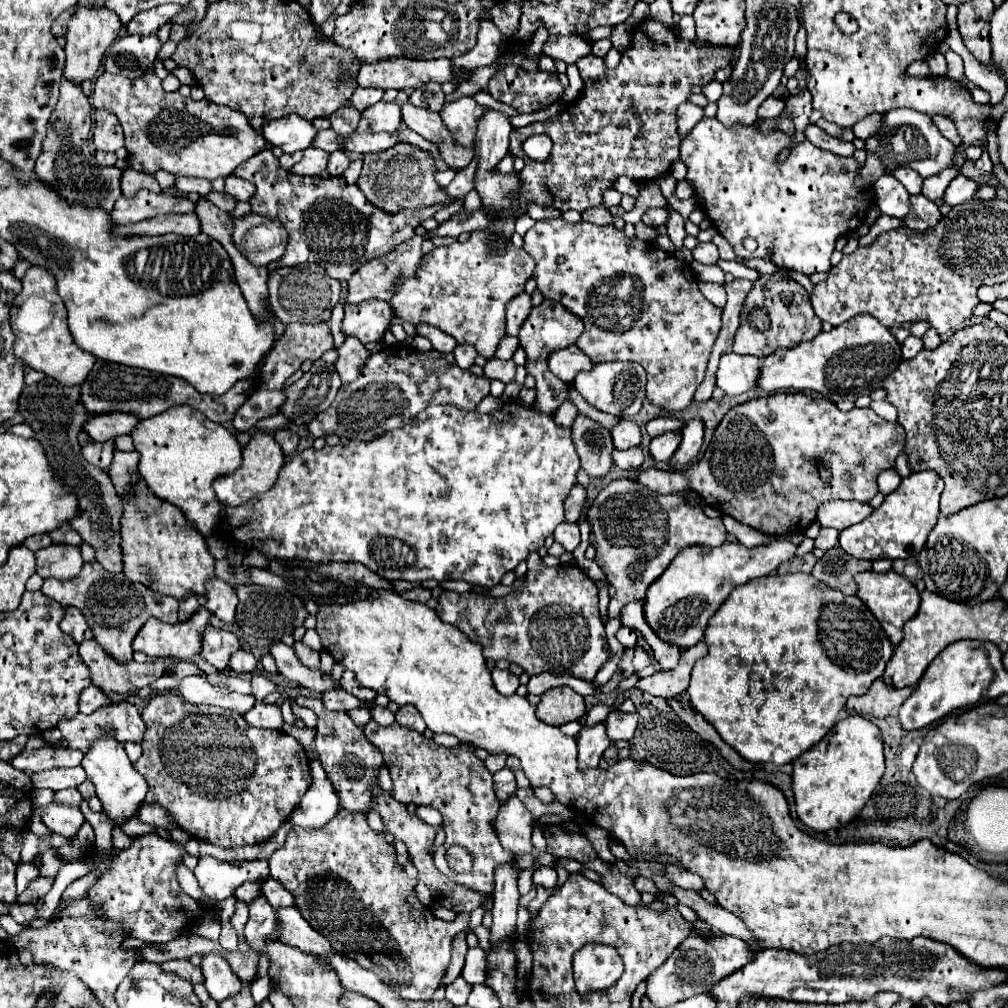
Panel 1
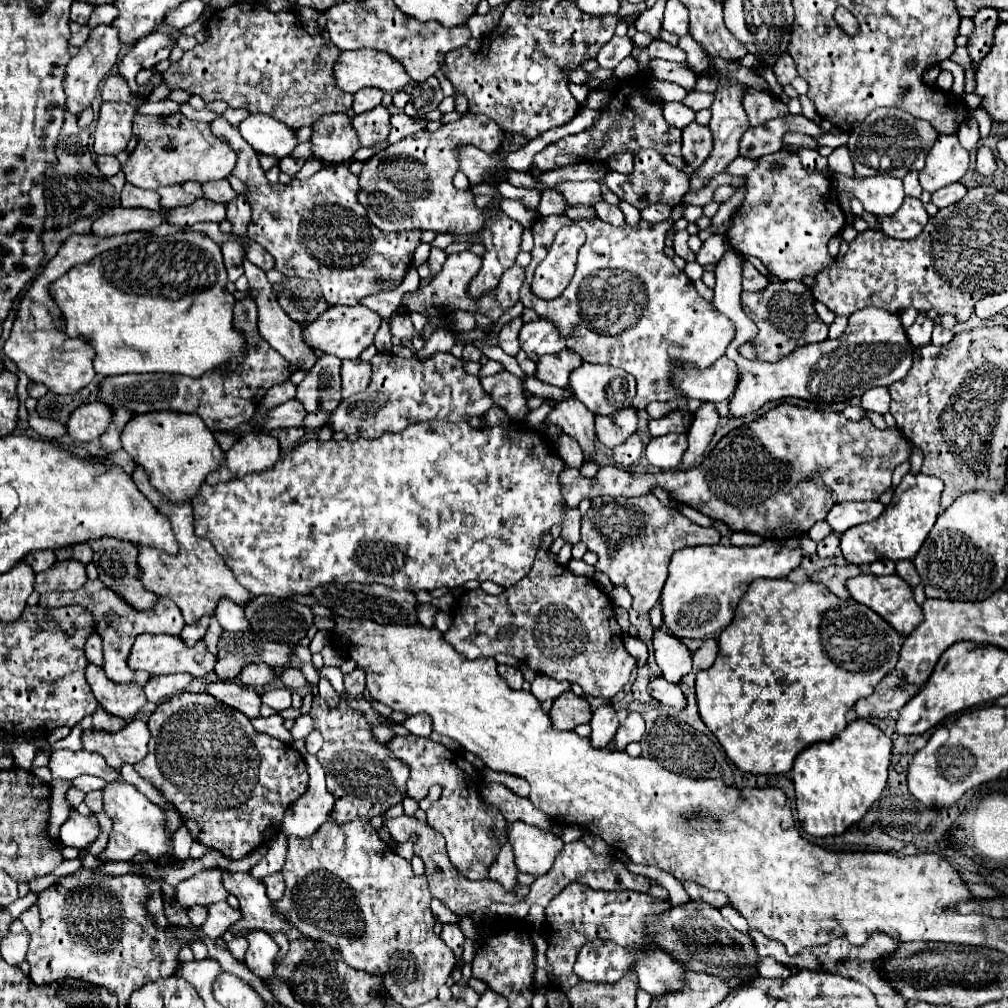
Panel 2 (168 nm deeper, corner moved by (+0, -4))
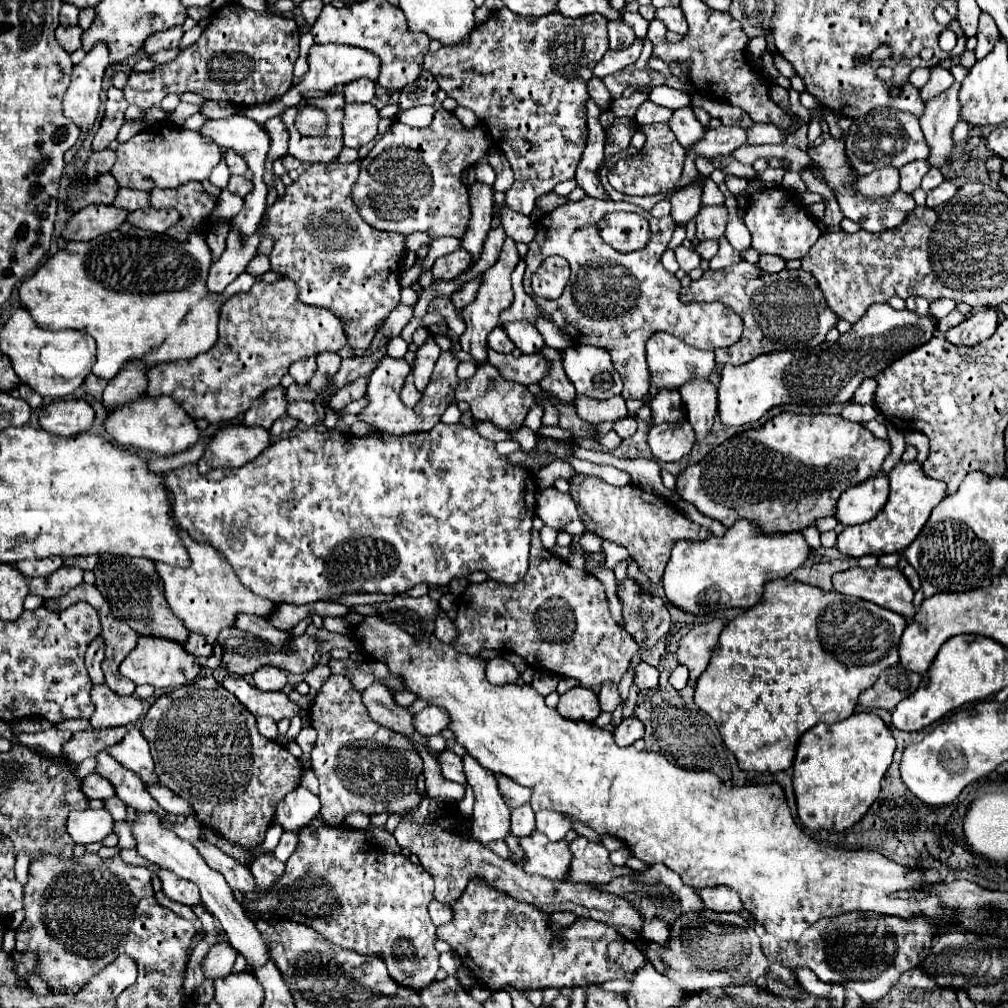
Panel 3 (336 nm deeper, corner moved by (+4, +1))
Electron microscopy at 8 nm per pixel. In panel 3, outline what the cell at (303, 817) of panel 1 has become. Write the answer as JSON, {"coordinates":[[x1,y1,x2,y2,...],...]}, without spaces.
{"coordinates":[[300,785,280,801,280,805,276,807,274,821,280,823,284,831,298,833,320,813,320,807,320,797]]}

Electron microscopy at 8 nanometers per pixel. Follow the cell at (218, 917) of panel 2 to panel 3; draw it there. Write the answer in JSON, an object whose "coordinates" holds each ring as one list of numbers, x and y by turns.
{"coordinates":[[314,821,300,829,296,851,286,861,282,879,260,899,246,899,248,905,244,905,244,911,256,917,272,913,278,919,300,921,342,949,384,959,390,977,398,985,422,991,436,981,440,969,440,953,434,949,434,925,428,913,428,905,434,899,432,891,432,875,422,865,414,865,402,853,382,851,368,841,362,829,336,829,324,821]]}

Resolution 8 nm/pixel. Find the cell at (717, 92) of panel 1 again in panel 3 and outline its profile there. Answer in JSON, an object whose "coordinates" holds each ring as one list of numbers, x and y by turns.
{"coordinates":[[654,87,650,91,650,99,662,107,668,109,682,109,682,107,690,107,690,95,686,91,680,89,672,89,672,87]]}

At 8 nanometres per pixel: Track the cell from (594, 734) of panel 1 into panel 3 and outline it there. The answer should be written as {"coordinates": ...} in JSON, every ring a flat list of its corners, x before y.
{"coordinates":[[604,683,600,693,598,693,598,701,600,701,600,709,606,713,612,713,618,703,620,703,620,695,618,695,618,687,614,683]]}

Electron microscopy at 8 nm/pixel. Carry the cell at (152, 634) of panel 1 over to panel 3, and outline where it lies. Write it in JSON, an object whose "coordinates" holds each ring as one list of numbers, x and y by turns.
{"coordinates":[[140,637,138,645,128,653,128,657,120,665,120,673,124,677,134,681,136,685,148,683,156,689,164,689,164,687,176,689,176,687,188,685,200,675,200,671,202,667,196,663,196,657,192,657,192,653,184,649,184,645,180,645,178,641,168,641,160,637]]}

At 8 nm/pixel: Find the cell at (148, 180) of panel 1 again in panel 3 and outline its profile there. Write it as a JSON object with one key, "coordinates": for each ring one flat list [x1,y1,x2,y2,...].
{"coordinates":[[120,187,116,191,116,199,114,199,116,207,124,207,128,211,140,209,140,207,148,207,150,205,150,193,144,191,132,191,132,189,124,189]]}

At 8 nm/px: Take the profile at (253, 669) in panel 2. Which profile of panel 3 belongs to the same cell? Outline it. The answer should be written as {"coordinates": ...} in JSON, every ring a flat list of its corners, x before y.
{"coordinates":[[260,667,252,673,254,685,262,691,280,691,286,685,286,673,278,667]]}

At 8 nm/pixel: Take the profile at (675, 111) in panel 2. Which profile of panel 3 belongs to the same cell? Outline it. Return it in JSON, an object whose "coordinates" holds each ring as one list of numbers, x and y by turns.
{"coordinates":[[644,101,638,111,636,111,636,121,640,125,648,125,648,123,662,123,668,121,672,117,672,109,664,109,662,105,654,105,654,101]]}

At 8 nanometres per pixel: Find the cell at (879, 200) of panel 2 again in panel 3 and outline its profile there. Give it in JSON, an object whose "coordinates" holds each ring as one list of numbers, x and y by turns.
{"coordinates":[[882,167,882,169,872,171,872,173,864,175,862,179,858,179,854,189,868,199,880,199,880,197,890,197,892,193,896,193,900,189,898,185,900,185,898,169]]}

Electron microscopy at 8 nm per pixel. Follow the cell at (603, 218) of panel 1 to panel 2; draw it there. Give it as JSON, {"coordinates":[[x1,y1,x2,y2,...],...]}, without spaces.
{"coordinates":[[568,206,564,210,564,216,568,216,570,220,580,220,580,218,594,218,596,212,592,210,592,206]]}

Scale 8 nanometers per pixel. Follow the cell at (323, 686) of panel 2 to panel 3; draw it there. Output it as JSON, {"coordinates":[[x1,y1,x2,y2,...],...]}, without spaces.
{"coordinates":[[318,663,314,669,310,669,308,673,306,673,306,683,312,687,312,689,320,689,320,685,326,681,330,677,330,669,328,669,328,665,322,665,322,663]]}

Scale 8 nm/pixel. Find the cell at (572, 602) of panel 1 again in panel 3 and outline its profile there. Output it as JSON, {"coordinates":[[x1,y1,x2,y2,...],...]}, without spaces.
{"coordinates":[[536,529,532,531,530,543,530,569,522,581,516,585,500,585,492,579,478,585,472,583,460,595,458,605,458,615,454,619,458,637,452,643,458,653,478,655,484,649,514,651,530,667,552,669,552,673,560,677,578,679,580,685,588,689,598,689,606,681,620,683,630,659,638,653,636,641,632,641,632,637,628,637,628,633,610,617,602,583,592,573,584,569,572,569,566,561,556,559,548,549,544,549]]}

